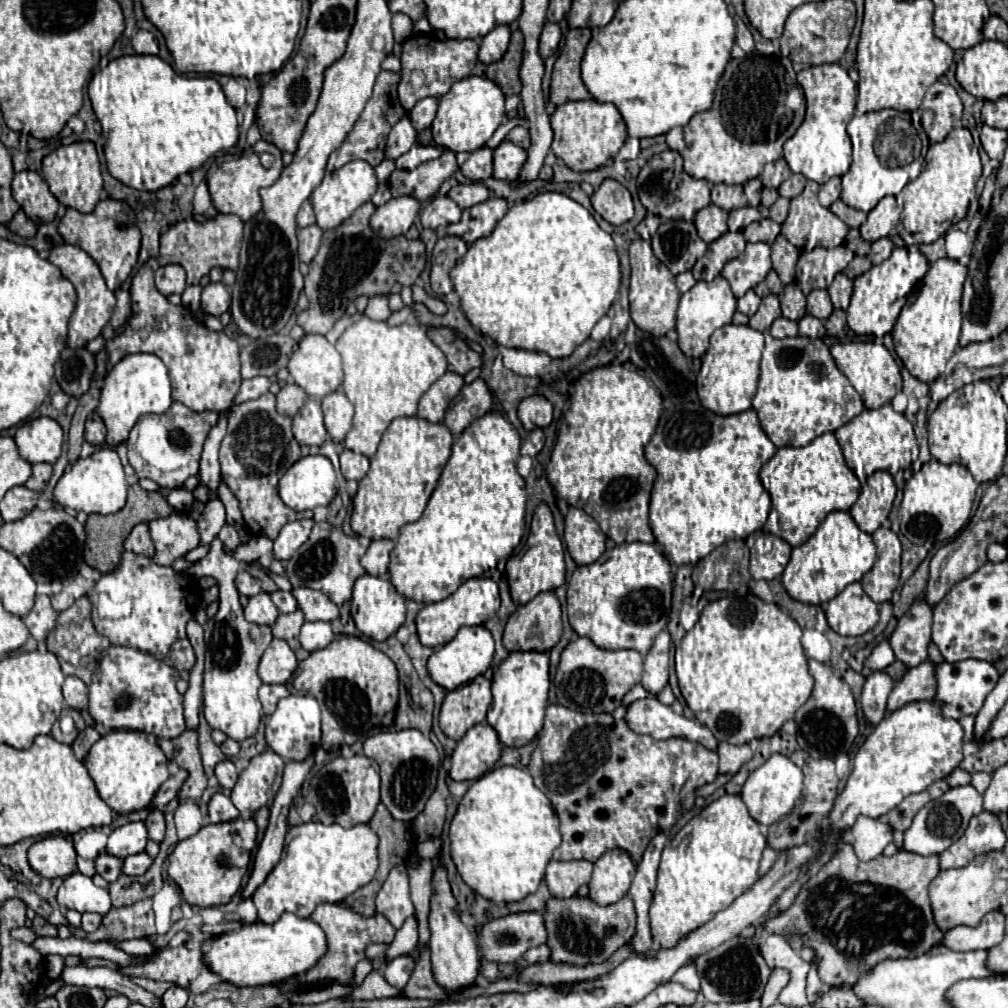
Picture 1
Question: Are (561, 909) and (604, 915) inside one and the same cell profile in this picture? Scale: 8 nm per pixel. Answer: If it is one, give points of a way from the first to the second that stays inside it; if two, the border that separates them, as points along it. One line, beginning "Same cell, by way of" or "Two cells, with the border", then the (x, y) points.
Same cell, by way of (582, 907)

